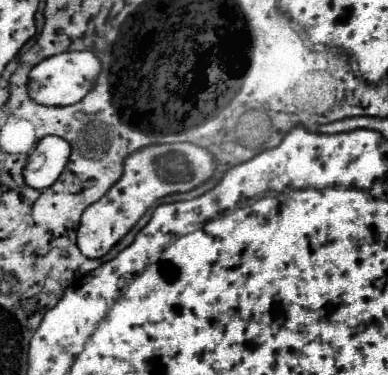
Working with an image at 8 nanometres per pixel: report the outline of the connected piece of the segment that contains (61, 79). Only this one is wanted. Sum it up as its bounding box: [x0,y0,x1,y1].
[28,51,102,107]

